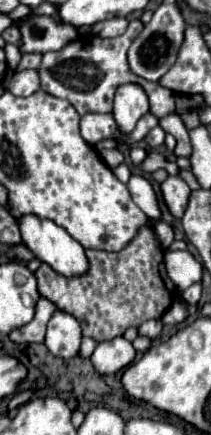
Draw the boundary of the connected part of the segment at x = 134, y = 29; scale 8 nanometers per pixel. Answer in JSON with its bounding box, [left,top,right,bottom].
[38,19,176,117]

